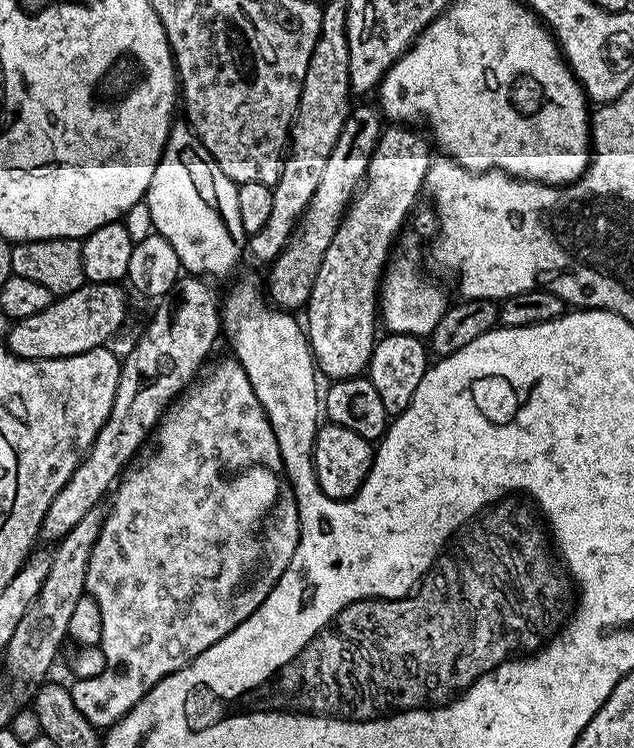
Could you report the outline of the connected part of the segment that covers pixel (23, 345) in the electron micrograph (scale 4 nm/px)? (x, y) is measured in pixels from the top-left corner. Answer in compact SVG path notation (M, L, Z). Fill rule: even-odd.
M85 282L78 290L65 296L53 299L46 310L38 314L30 314L30 318L15 321L9 327L6 337L6 347L19 360L53 360L86 354L95 348L103 348L109 343L108 339L124 324L124 315L128 312L128 296L123 292L120 284L89 284Z

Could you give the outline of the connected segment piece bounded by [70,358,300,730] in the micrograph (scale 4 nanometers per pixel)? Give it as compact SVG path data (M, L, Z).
M235 358L222 361L205 380L197 379L169 407L158 425L155 436L160 449L145 464L137 463L131 470L125 471L122 479L115 485L110 496L112 509L107 509L104 525L90 554L90 566L86 570L87 595L92 596L94 602L98 602L98 610L102 610L100 642L107 668L97 677L77 679L74 683L76 685L71 685L70 691L74 698L74 706L78 706L78 714L82 714L82 718L86 718L86 722L93 724L97 730L107 730L113 724L117 724L162 678L198 658L202 650L214 646L214 642L226 638L228 632L232 632L246 618L250 618L250 614L254 614L254 610L262 606L265 598L277 591L286 566L290 566L290 558L294 558L294 550L300 537L300 515L296 512L296 495L292 493L292 487L284 477L284 467L278 454L274 430L254 394L254 386L250 386L250 378L246 378L246 370L242 370Z

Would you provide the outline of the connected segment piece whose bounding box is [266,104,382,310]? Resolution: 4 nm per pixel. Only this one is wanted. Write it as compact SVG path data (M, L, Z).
M360 104L349 111L338 134L338 142L334 142L334 150L330 150L330 158L324 167L322 179L318 181L318 190L314 190L314 198L310 198L307 210L296 225L296 231L288 239L288 245L271 261L267 269L266 296L273 305L284 310L303 309L307 305L318 266L322 266L322 258L330 247L330 241L334 239L358 185L368 172L368 160L380 140L382 116L373 105L372 108L368 104Z

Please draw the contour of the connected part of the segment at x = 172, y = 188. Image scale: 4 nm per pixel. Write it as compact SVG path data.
M173 123L168 132L164 153L154 170L154 178L150 178L146 203L150 206L155 235L166 238L166 242L174 246L174 254L178 254L180 267L185 273L224 276L235 266L240 255L245 255L246 233L242 230L242 218L238 214L237 187L234 181L226 178L226 174L222 174L222 170L218 170L212 156L201 146L187 123Z

